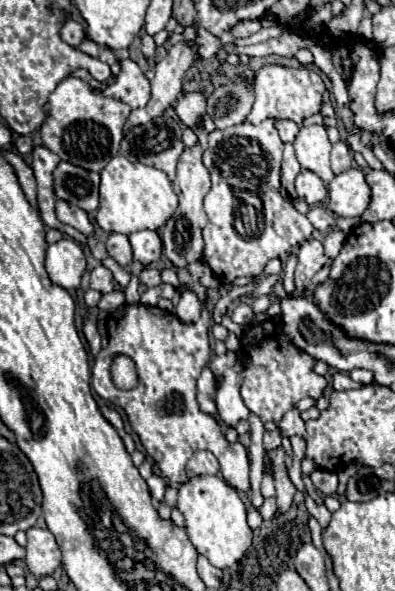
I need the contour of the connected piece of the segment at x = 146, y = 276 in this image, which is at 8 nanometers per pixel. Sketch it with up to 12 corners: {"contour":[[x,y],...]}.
{"contour":[[144,268],[140,282],[146,286],[160,284],[158,268]]}

